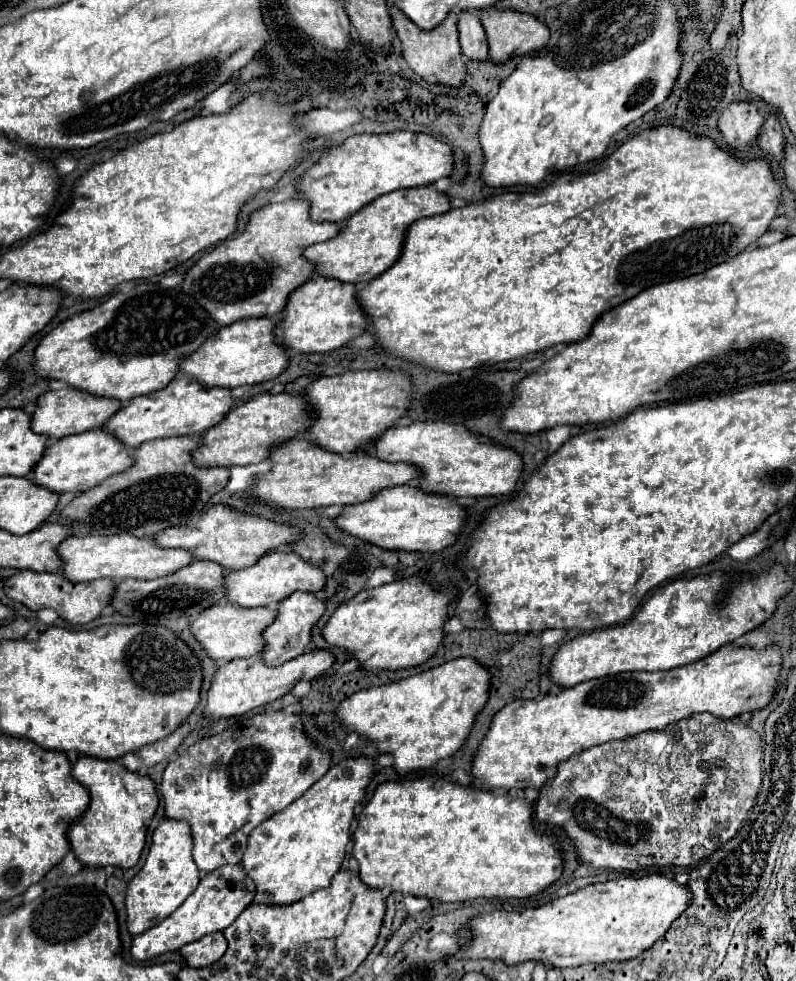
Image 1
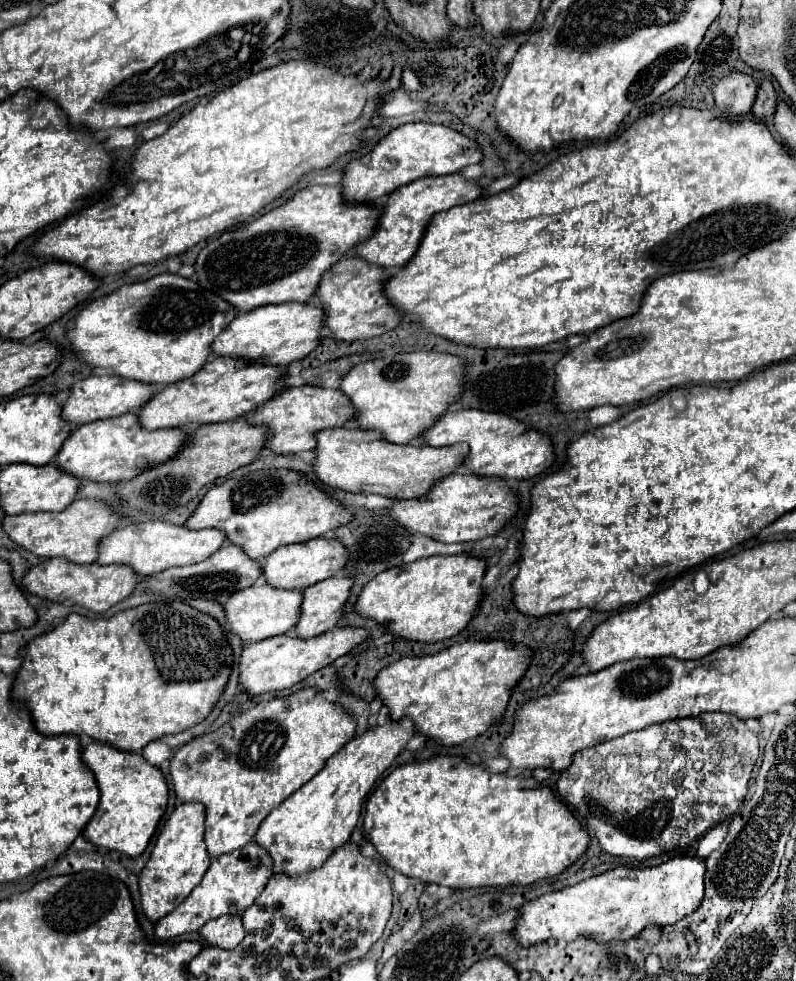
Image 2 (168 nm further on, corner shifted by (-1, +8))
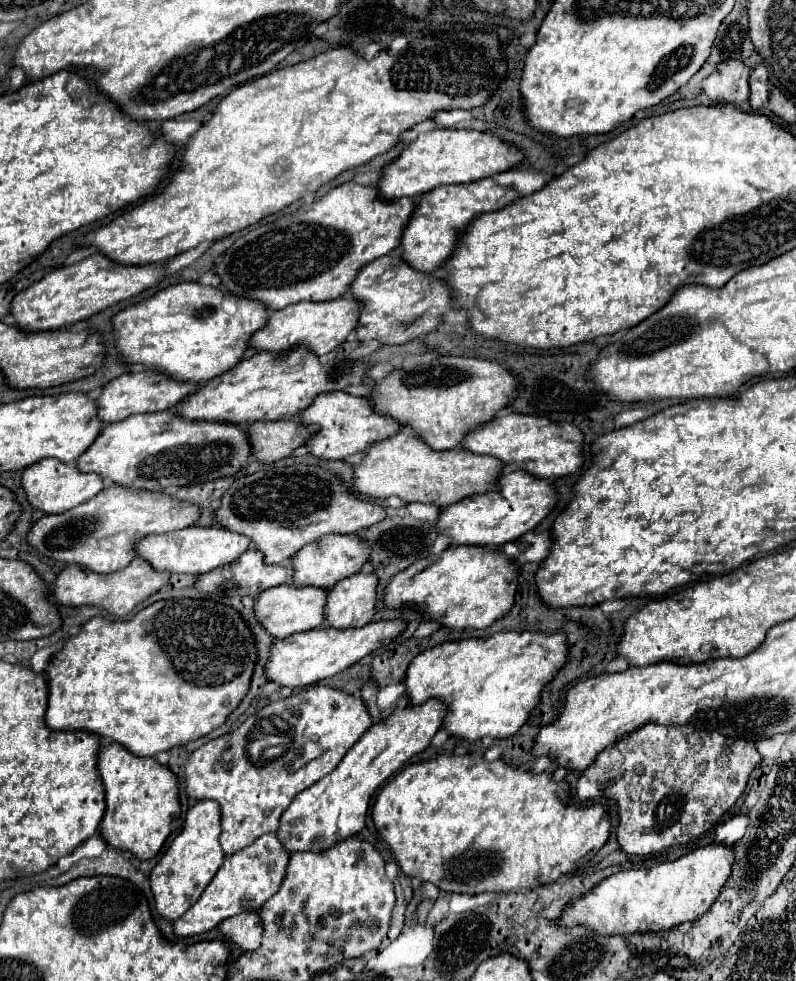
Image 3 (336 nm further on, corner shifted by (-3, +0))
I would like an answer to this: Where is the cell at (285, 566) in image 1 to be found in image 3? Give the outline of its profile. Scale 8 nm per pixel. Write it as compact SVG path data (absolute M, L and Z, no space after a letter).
M323 535L323 539L303 547L291 565L295 569L293 585L315 585L323 589L331 589L341 579L359 573L361 567L367 563L367 543L359 539L359 535Z

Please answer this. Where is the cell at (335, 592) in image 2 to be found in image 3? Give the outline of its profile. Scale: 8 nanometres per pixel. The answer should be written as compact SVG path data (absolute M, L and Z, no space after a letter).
M355 573L329 589L325 617L335 629L363 627L375 615L377 603L375 573Z

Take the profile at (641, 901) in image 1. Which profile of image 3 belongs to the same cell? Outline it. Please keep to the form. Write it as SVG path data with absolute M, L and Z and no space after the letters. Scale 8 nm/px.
M709 843L695 851L667 863L659 863L651 869L621 871L597 887L589 895L573 901L557 919L561 927L587 925L601 935L625 935L625 933L657 933L677 927L685 921L699 919L719 897L723 883L731 877L733 847L723 843Z

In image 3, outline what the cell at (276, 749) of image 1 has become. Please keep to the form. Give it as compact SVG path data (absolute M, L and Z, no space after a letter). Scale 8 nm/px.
M325 685L307 687L301 693L265 705L257 711L257 715L251 715L247 721L243 721L235 731L201 745L185 767L187 793L195 799L219 801L223 827L219 841L223 851L233 855L251 845L257 837L269 831L277 831L279 817L291 805L295 795L331 773L369 727L371 715L361 697L353 697L347 691Z

